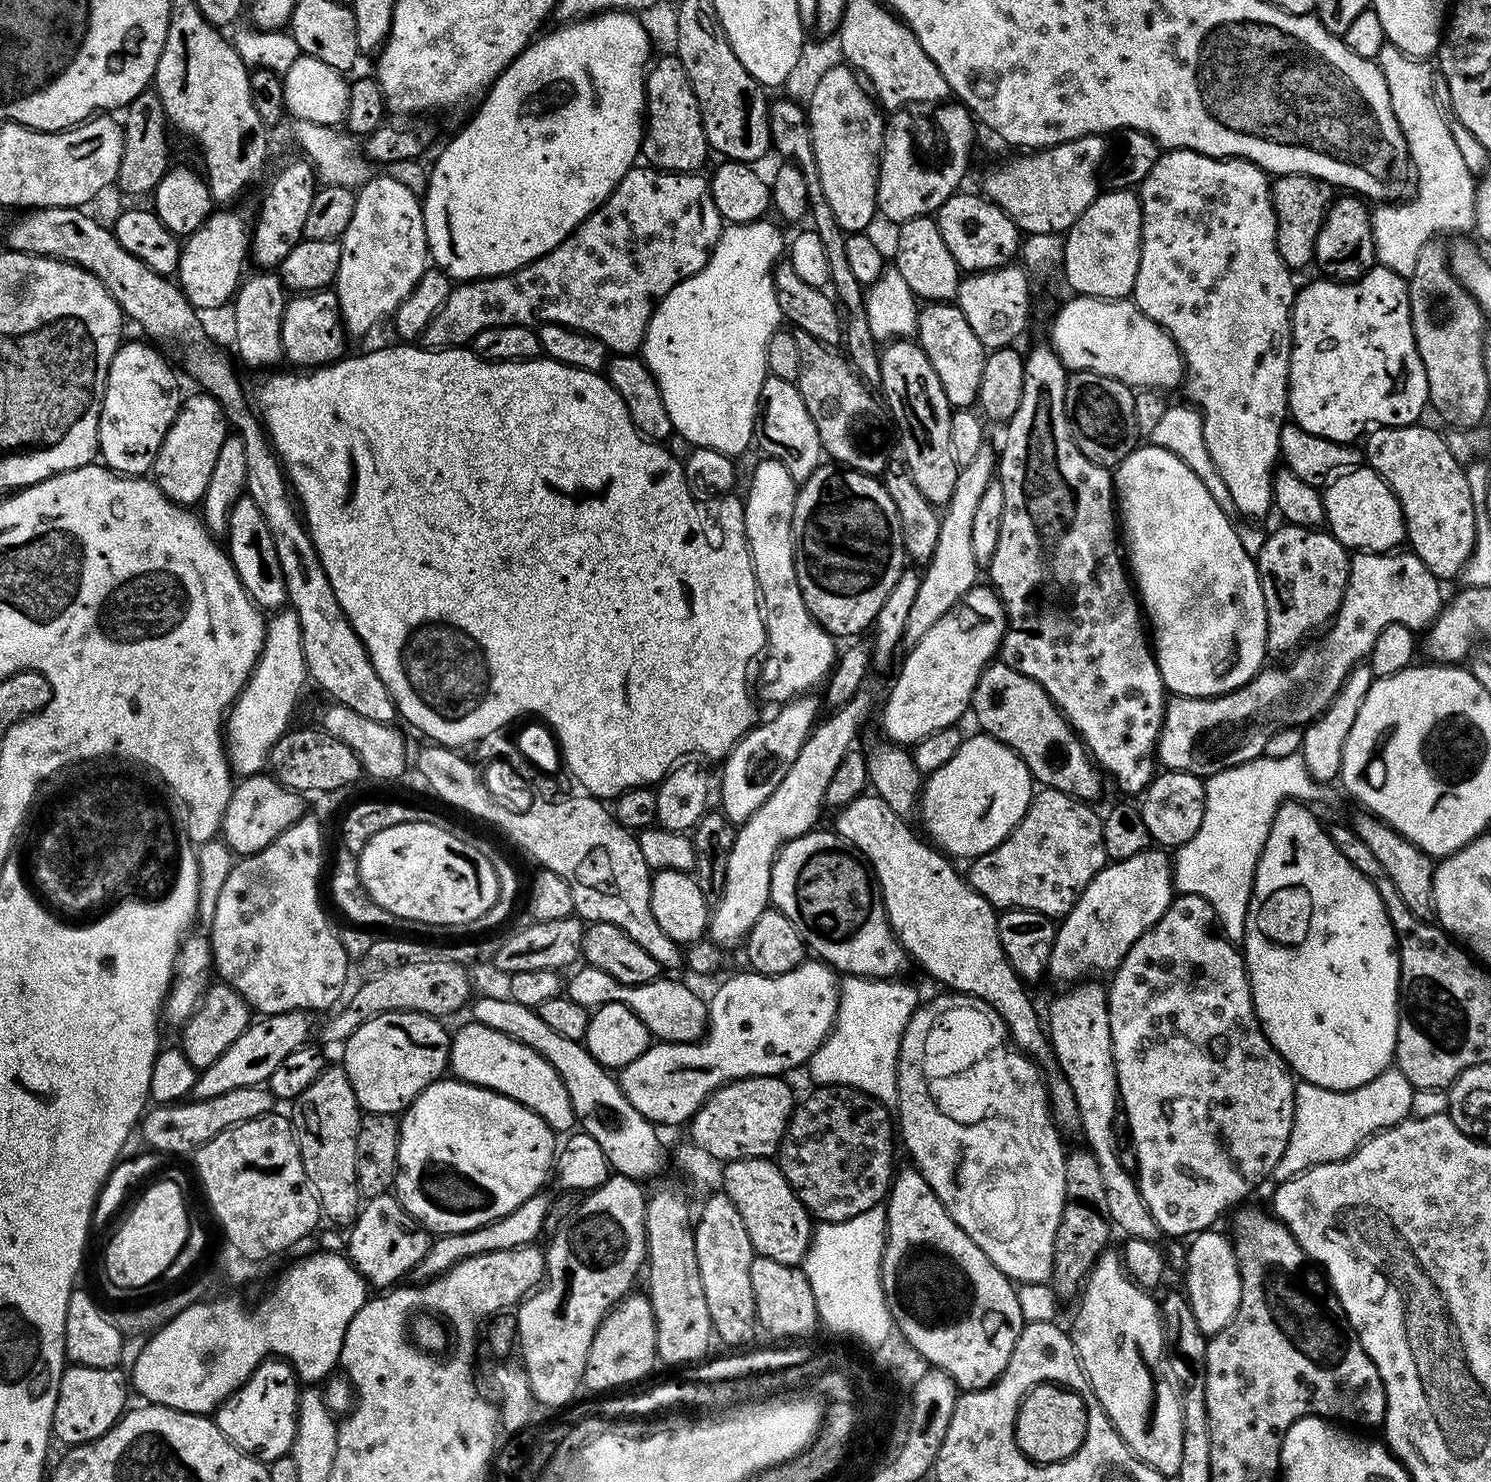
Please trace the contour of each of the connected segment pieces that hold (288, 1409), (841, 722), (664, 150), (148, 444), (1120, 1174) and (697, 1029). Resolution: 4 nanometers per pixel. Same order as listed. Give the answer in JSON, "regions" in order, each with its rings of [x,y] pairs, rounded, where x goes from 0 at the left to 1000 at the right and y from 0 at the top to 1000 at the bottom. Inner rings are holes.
{"regions":[[[[179,916],[168,927],[166,932],[145,951],[145,962],[158,977],[175,987],[182,987],[194,982],[198,972],[201,950],[201,939],[199,935],[199,926],[192,918]]],[[[577,466],[564,478],[556,480],[555,484],[553,486],[552,484],[543,495],[538,506],[535,506],[535,511],[533,511],[530,520],[527,520],[527,525],[522,528],[522,533],[519,533],[519,536],[516,536],[516,538],[514,538],[514,541],[511,541],[511,544],[503,549],[500,556],[494,559],[494,565],[487,579],[486,597],[483,604],[480,605],[475,619],[474,631],[478,637],[496,638],[507,620],[516,612],[516,592],[520,578],[526,570],[548,558],[547,553],[554,544],[554,530],[557,530],[557,525],[559,525],[562,514],[565,514],[569,505],[575,501],[575,491],[584,478],[584,468],[582,466]]],[[[453,36],[445,38],[434,47],[432,53],[432,80],[431,94],[428,103],[431,110],[444,116],[470,115],[469,113],[476,106],[474,88],[471,85],[471,77],[468,66],[461,55],[456,38]]],[[[91,229],[81,231],[74,244],[67,275],[66,310],[80,321],[97,321],[119,279],[121,269],[118,251],[106,235]]],[[[722,663],[718,665],[717,669],[714,669],[703,680],[702,684],[702,700],[705,702],[706,710],[708,714],[710,724],[714,726],[720,737],[722,749],[724,750],[724,763],[727,763],[726,771],[729,773],[736,784],[736,788],[742,804],[742,816],[744,825],[754,831],[754,834],[759,836],[766,835],[767,837],[775,839],[779,836],[778,828],[774,825],[773,821],[766,811],[765,803],[762,800],[759,790],[753,788],[748,779],[748,750],[750,753],[750,740],[751,733],[748,727],[748,717],[746,711],[746,701],[744,700],[744,684],[743,684],[743,671],[741,665],[732,664],[735,663]]],[[[394,652],[386,654],[384,659],[380,659],[380,671],[385,676],[399,682],[404,677],[419,677],[433,692],[435,700],[447,704],[463,704],[471,700],[475,690],[475,679],[473,673],[469,673],[461,664],[456,661],[443,660],[428,665],[423,665],[409,660],[406,655]]]]}

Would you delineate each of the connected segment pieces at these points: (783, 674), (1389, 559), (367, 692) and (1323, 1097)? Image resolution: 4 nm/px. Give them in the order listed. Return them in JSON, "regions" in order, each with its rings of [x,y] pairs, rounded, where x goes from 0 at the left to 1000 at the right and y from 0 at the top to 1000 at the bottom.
{"regions":[[[[510,309],[502,324],[502,335],[498,337],[499,360],[502,364],[502,372],[504,374],[510,412],[512,414],[514,442],[512,443],[512,454],[510,456],[509,472],[518,472],[520,476],[526,472],[532,472],[533,470],[544,468],[547,462],[552,462],[562,442],[561,433],[545,417],[543,412],[541,412],[541,406],[535,395],[531,370],[531,350],[535,331],[535,325],[530,323],[530,317],[527,317],[524,312]]],[[[936,371],[933,374],[909,372],[907,375],[903,401],[895,418],[885,428],[878,431],[863,446],[865,448],[862,451],[848,449],[839,459],[835,459],[826,466],[819,466],[817,470],[787,469],[783,473],[781,489],[778,491],[778,497],[775,501],[777,515],[787,521],[797,521],[810,525],[823,518],[845,512],[848,509],[849,501],[852,501],[854,494],[859,494],[860,491],[877,490],[893,476],[893,472],[903,460],[904,455],[909,451],[910,448],[917,446],[922,436],[922,430],[924,430],[924,428],[927,428],[930,422],[960,422],[967,410],[966,397],[967,397],[966,392],[964,391],[962,387],[959,387],[959,385],[956,385],[955,380],[948,375],[946,372]]],[[[31,140],[31,140],[19,140],[14,142],[13,146],[8,152],[5,154],[5,157],[3,158],[3,162],[6,168],[9,170],[14,170],[15,171],[20,171],[21,173],[35,173],[38,175],[43,175],[46,178],[51,178],[54,181],[56,181],[58,184],[63,185],[71,193],[71,196],[76,201],[76,204],[79,204],[80,210],[83,211],[84,214],[87,217],[89,216],[94,221],[97,221],[102,227],[108,227],[110,229],[116,229],[118,232],[121,232],[123,234],[123,248],[126,250],[126,254],[129,256],[132,256],[133,261],[136,264],[139,265],[140,267],[143,267],[144,270],[147,271],[150,277],[151,282],[153,283],[155,291],[158,294],[162,296],[162,298],[165,301],[165,334],[168,336],[170,336],[170,339],[173,339],[173,344],[176,344],[176,350],[178,350],[178,355],[181,355],[181,363],[184,363],[184,371],[186,371],[186,382],[189,382],[189,390],[192,393],[192,401],[193,401],[192,407],[195,410],[199,413],[200,420],[202,420],[202,428],[203,428],[203,439],[205,443],[205,449],[207,450],[207,456],[209,459],[212,458],[212,462],[218,467],[219,469],[223,470],[222,471],[225,474],[232,476],[235,479],[238,479],[239,482],[243,482],[243,484],[251,484],[251,487],[256,487],[257,489],[263,489],[266,485],[267,481],[265,475],[263,474],[263,469],[260,468],[260,464],[256,460],[256,457],[254,457],[254,452],[251,452],[249,449],[249,445],[247,443],[247,439],[244,437],[244,434],[240,430],[240,428],[235,422],[235,420],[232,417],[232,414],[229,412],[229,409],[227,409],[227,404],[224,404],[224,398],[221,395],[221,390],[219,390],[219,385],[216,385],[216,379],[213,377],[212,373],[212,369],[210,368],[209,364],[207,362],[207,357],[200,346],[199,342],[197,341],[197,337],[195,335],[195,328],[192,325],[191,319],[189,318],[189,314],[185,307],[185,303],[182,301],[182,298],[180,294],[180,289],[178,289],[175,279],[172,277],[171,275],[169,275],[166,273],[166,267],[164,265],[164,259],[158,254],[158,248],[156,246],[156,241],[150,238],[145,232],[142,232],[140,230],[140,227],[137,225],[137,221],[134,219],[135,211],[132,209],[129,207],[129,204],[125,201],[125,198],[121,195],[120,191],[117,188],[111,187],[109,185],[106,185],[103,182],[100,181],[98,177],[93,175],[91,173],[87,171],[86,169],[82,167],[78,162],[76,156],[72,153],[67,152],[66,150],[63,148],[60,145],[58,144],[58,142],[54,140],[48,140]]],[[[936,719],[931,720],[927,725],[924,725],[924,727],[916,730],[916,733],[911,733],[902,737],[889,735],[887,733],[874,730],[870,731],[868,757],[865,768],[863,771],[863,776],[853,791],[854,797],[864,797],[882,786],[901,783],[926,762],[945,755],[948,736],[943,725],[940,725]]]]}

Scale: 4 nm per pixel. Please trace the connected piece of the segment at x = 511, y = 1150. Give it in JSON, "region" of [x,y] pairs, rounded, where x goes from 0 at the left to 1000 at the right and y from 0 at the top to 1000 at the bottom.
{"region":[[[296,727],[292,729],[288,733],[286,733],[286,735],[283,735],[283,738],[280,738],[280,741],[278,741],[276,746],[271,748],[268,756],[268,767],[267,768],[267,787],[266,787],[264,806],[270,814],[280,825],[284,827],[288,832],[314,831],[323,828],[324,826],[331,825],[331,824],[342,819],[343,817],[347,816],[350,811],[353,811],[359,804],[364,802],[369,796],[369,791],[371,790],[374,777],[374,765],[360,750],[355,749],[351,745],[347,744],[347,742],[337,739],[336,737],[329,737],[327,734],[321,734],[320,731],[314,731],[311,729]]]}

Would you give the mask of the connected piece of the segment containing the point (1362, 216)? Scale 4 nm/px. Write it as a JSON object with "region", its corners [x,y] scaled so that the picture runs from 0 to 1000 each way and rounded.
{"region":[[[899,131],[891,140],[889,147],[883,159],[882,180],[885,180],[891,189],[905,192],[924,180],[923,167],[920,157],[920,144],[918,138],[909,131]]]}

